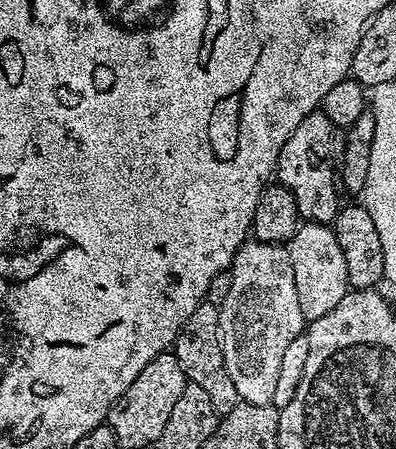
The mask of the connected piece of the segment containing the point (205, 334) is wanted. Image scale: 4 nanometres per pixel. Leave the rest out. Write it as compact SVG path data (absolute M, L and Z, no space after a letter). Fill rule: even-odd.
M221 273L212 278L210 289L198 305L198 309L190 313L174 344L174 354L178 365L182 365L182 373L188 378L189 383L200 386L209 395L210 405L214 405L216 414L220 417L231 413L242 402L238 397L238 389L234 389L234 381L230 381L230 373L226 373L224 344L220 333L220 314L231 280L231 274L228 273Z

